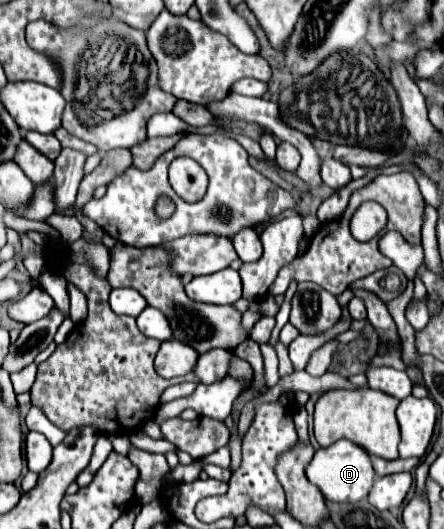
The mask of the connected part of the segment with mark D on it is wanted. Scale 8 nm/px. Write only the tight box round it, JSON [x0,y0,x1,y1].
[307,440,375,502]

